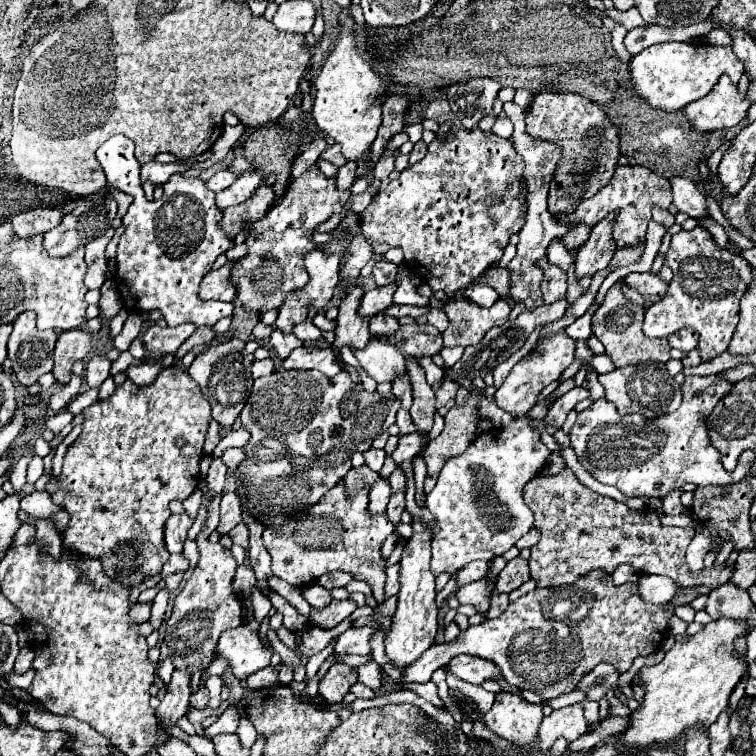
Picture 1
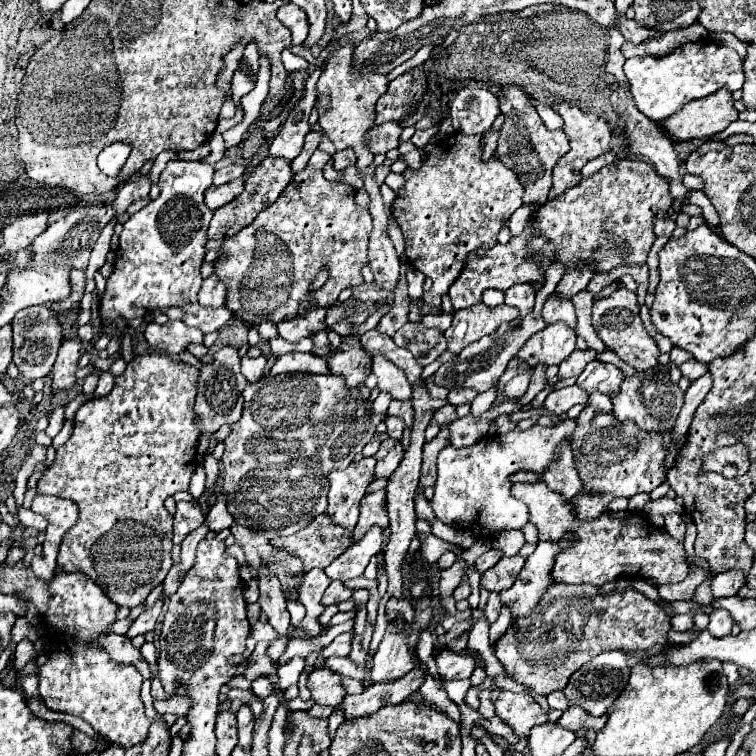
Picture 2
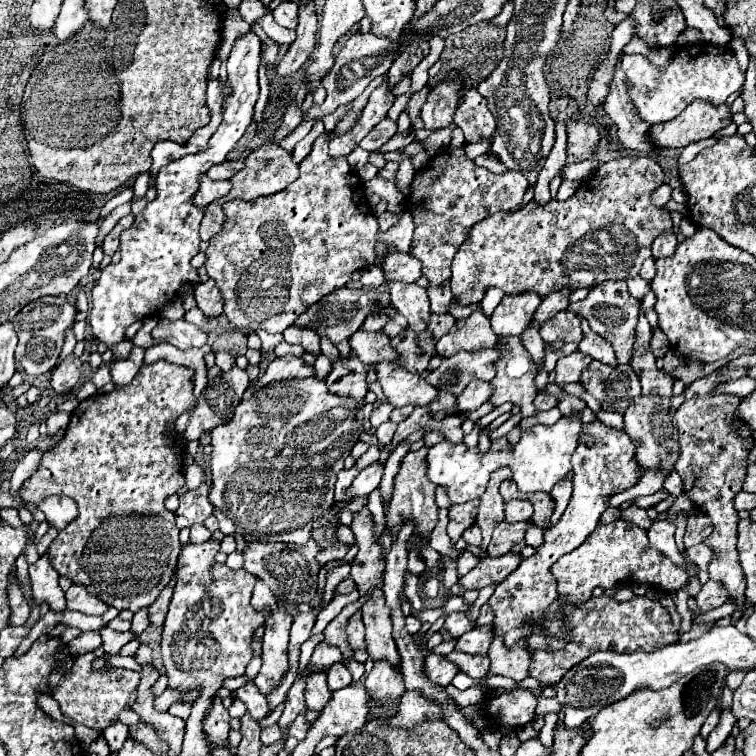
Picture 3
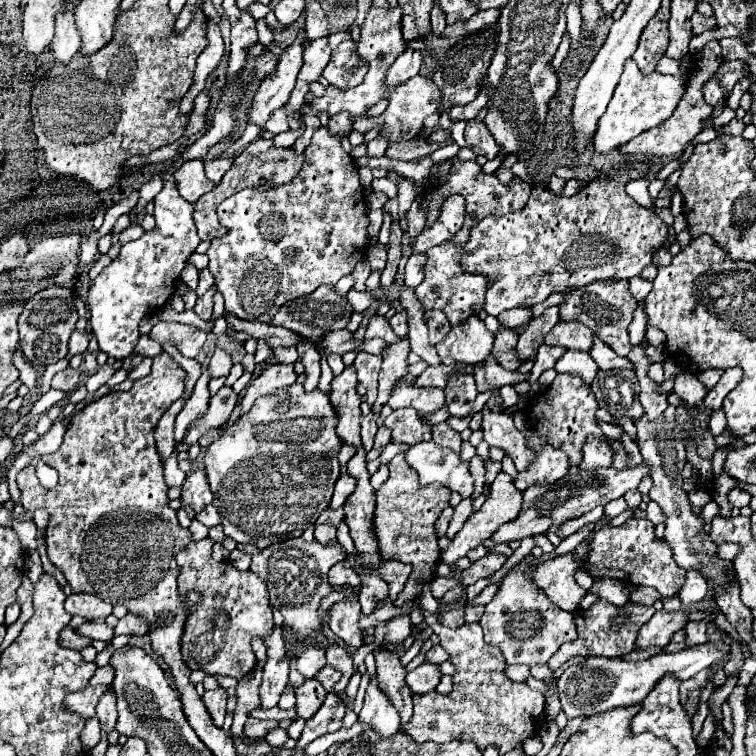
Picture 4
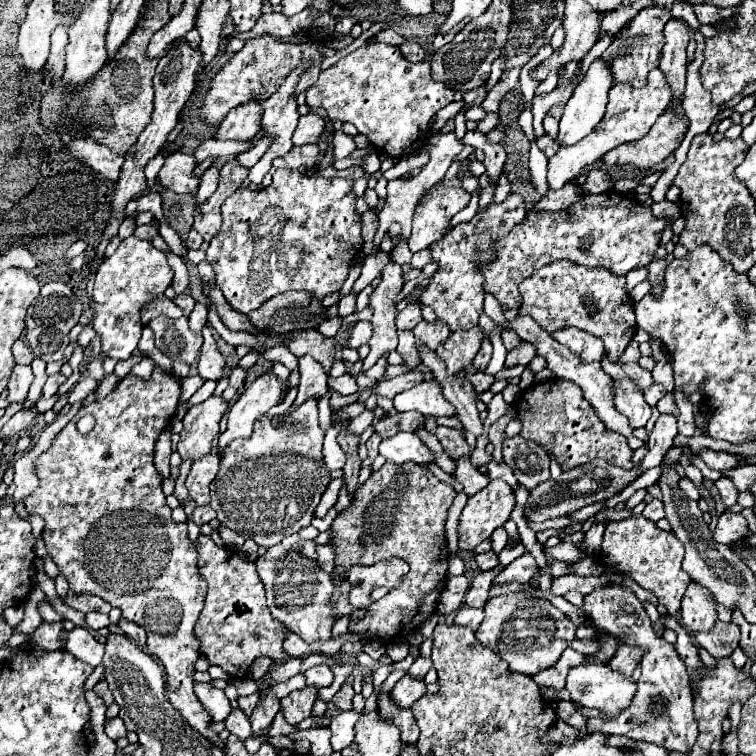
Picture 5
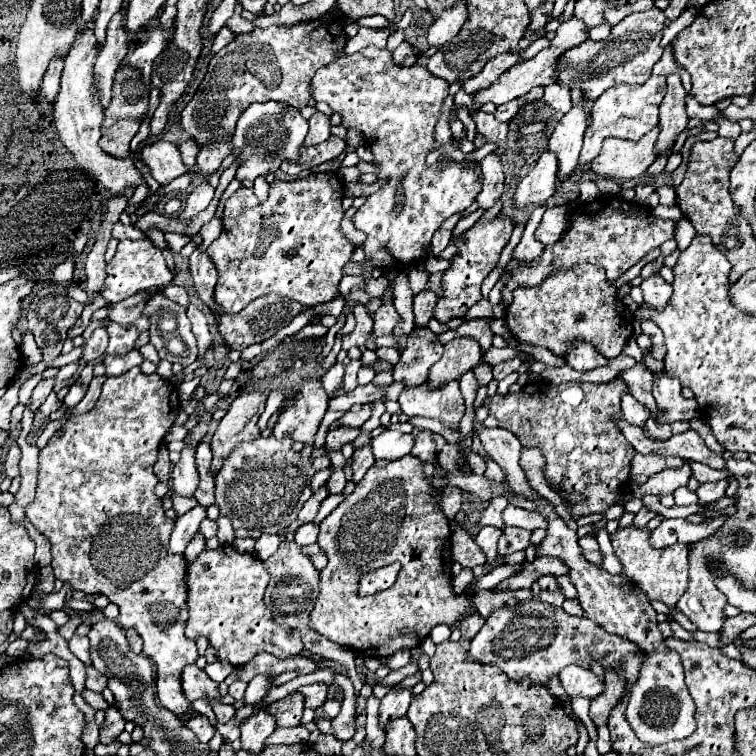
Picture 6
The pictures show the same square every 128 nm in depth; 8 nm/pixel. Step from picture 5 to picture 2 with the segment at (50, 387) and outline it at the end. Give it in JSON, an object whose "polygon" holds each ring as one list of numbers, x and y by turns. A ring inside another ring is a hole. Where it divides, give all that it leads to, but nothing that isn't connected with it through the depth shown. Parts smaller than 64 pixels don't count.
{"polygon":[[78,338,64,340,52,368,52,386,56,390,66,390,76,382,78,358,80,358,80,340]]}

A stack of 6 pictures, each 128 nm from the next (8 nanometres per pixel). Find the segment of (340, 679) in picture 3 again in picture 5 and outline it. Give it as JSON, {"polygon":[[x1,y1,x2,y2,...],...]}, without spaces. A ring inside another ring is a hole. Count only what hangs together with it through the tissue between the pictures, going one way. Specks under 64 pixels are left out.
{"polygon":[[318,664,318,666,312,666,310,670,306,670,306,684,308,686,330,686,334,680,334,674,332,670,326,666,326,664]]}

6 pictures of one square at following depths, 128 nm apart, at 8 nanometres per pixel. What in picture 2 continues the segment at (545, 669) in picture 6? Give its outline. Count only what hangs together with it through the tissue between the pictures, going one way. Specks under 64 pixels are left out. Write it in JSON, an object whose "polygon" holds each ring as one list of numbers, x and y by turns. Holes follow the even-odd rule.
{"polygon":[[586,406,578,416,578,426,572,438,576,470,582,480,582,492,570,500,576,520,586,522,594,520,594,516,602,516,616,496,630,498,660,486,666,480,662,460,668,454,670,440,672,434,648,434,638,430,632,422,622,424,612,414,602,414,592,406],[566,532,556,542,538,542,532,556,526,558,526,564,512,584,512,588,498,592,500,602,510,608,512,622,520,616,530,616,540,604,544,592,554,584,552,580,552,564,560,550,570,548,576,542,572,532]]}

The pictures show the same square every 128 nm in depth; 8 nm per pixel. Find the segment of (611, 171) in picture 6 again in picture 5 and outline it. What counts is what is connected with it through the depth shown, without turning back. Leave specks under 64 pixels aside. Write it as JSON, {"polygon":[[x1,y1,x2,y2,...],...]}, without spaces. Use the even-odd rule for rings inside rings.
{"polygon":[[664,112,644,138,622,144,604,154,602,156,604,168,610,170,614,166,626,166,626,164,636,166,638,170,652,168,678,148,686,130,688,130,688,118,674,118,670,112]]}

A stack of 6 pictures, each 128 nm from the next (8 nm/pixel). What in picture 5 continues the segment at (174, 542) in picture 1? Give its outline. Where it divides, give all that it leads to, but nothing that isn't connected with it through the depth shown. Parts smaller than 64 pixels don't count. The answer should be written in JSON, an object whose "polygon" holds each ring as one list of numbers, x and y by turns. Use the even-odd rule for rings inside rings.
{"polygon":[[210,452,208,456,204,456,196,464,192,464,190,476,186,478,186,488,198,506,210,504,210,488,208,486,216,478,218,466,220,466,220,456,216,452]]}

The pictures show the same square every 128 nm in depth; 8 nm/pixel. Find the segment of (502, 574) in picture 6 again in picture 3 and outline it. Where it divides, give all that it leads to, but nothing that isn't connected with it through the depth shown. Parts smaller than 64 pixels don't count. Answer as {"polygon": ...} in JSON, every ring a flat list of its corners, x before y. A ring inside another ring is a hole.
{"polygon":[[616,520,612,524,598,526,588,536,588,540,580,544,580,548,562,556,552,566,552,576,558,582,560,598,574,606,580,606,586,600,590,600,592,590,596,586,614,588,618,584,626,584,626,586,644,584,650,588,658,588,666,594,674,594,688,580,688,574,682,568,670,562,662,552,648,546,646,530,642,530,640,526,632,522,624,522,624,520]]}

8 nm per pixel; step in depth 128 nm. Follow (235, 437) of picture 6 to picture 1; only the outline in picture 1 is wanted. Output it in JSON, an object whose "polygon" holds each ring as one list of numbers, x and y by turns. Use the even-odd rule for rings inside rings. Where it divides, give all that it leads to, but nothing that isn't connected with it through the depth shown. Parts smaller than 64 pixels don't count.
{"polygon":[[296,348,292,354,282,360,282,368,286,370,320,370,326,376,338,374,342,368,336,362,336,352,332,348,320,350,320,348]]}

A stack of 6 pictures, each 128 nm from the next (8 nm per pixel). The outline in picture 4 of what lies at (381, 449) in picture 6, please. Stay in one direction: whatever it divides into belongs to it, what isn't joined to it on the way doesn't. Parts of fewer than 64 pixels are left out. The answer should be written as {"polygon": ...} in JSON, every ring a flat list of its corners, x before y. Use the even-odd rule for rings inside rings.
{"polygon":[[432,440,408,446,404,460,418,472,424,484,446,484,462,498,474,492,474,478,468,470,468,464,462,462,458,454,434,444]]}

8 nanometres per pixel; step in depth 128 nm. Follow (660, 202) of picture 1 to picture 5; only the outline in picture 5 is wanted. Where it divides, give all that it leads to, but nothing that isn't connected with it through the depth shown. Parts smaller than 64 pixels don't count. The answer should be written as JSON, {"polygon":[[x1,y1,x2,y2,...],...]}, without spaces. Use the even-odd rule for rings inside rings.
{"polygon":[[608,190,602,194,586,194,582,196,576,204,572,204,566,210,558,210,558,212,528,212,526,220,522,220,506,238,498,240,494,244,496,248,496,260,488,262,482,266,484,272,484,290,494,294,494,298,508,308,519,308,521,304,521,296,518,290,518,284,532,276,532,272,544,268,546,264,552,264,556,260,568,258,576,264,582,264,586,268,596,268,602,266,606,270,610,270,616,276,626,276,630,270,634,268,644,268,652,262,654,252,660,244,662,232,666,228,666,222,660,218,654,218,648,206,642,206,638,202,634,202,632,198,626,196,616,196,616,192]]}

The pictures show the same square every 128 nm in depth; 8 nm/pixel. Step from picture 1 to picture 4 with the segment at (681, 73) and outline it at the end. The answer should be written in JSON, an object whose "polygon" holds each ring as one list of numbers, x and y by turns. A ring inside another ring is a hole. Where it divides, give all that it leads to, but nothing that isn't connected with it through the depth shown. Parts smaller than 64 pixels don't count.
{"polygon":[[630,58,624,64,624,72,622,72,620,82,614,90,614,96,608,104,608,110,598,122,596,134,592,138,594,150,598,154,608,154,610,150,620,148,622,144,630,142,644,130,650,130,650,128,658,126,660,122,664,122,666,118,670,118,678,100,684,94,684,88,686,88,684,80,676,78,676,76,668,76,668,74,660,74,660,72,652,72,648,76,640,74,636,62],[710,78,710,80,704,84,704,88,702,88,702,94,704,94,704,100,706,100,710,106,714,106,718,100,726,98,716,78]]}

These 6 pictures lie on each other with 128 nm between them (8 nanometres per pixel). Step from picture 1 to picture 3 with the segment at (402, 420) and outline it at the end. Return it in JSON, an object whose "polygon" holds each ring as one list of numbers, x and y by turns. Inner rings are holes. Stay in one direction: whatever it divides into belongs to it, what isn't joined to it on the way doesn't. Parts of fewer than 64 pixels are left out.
{"polygon":[[384,422,384,424,376,430,376,438,378,438,380,444,390,444,394,432,396,432,396,424,394,424,394,422]]}

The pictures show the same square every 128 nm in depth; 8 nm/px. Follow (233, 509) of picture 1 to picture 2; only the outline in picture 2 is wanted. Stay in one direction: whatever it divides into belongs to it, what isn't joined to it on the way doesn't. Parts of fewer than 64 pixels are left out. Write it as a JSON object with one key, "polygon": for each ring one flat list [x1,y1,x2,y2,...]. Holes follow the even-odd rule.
{"polygon":[[218,496,218,502,210,508,210,512,208,512,208,516,206,516,208,528,214,530,214,532,220,532,220,530,224,530,224,528,230,528,232,522,234,522,234,520,232,520,232,516,230,516,228,510,226,510,224,498]]}

